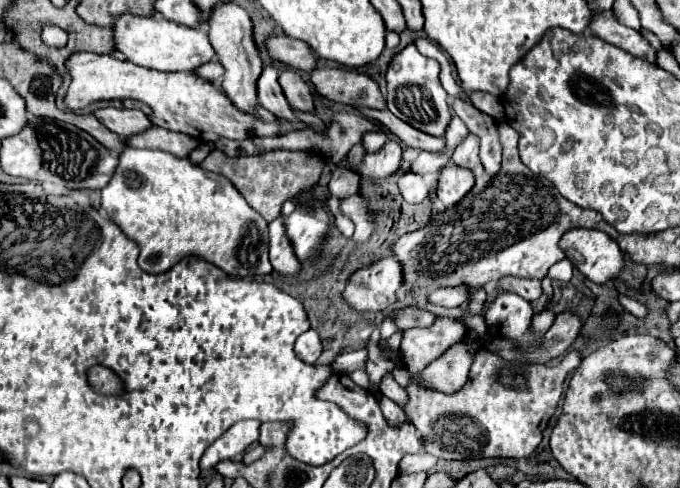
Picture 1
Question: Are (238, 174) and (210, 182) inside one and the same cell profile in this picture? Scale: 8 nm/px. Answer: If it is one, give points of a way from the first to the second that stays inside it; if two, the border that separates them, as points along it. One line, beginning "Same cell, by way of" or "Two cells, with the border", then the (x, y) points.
Two cells, with the border (199, 165), (208, 171), (223, 175), (228, 181), (231, 181), (234, 187), (240, 191), (242, 197), (246, 199), (248, 205), (256, 209), (269, 222)

